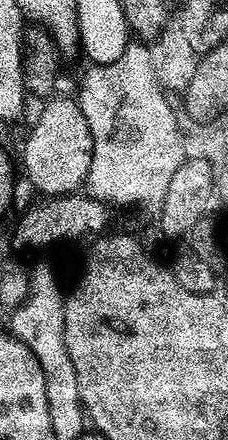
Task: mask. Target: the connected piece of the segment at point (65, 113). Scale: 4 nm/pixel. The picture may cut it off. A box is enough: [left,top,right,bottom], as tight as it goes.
[22,96,93,197]

